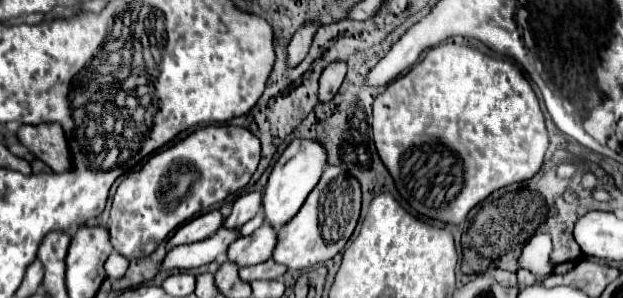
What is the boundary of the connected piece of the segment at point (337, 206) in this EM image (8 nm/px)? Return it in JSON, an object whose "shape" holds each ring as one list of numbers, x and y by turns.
{"shape":[[328,165,320,177,320,183,308,195,304,207,278,231,278,241,272,259,288,269,308,269,330,261,340,253,350,239,360,215,360,185,344,169]]}

